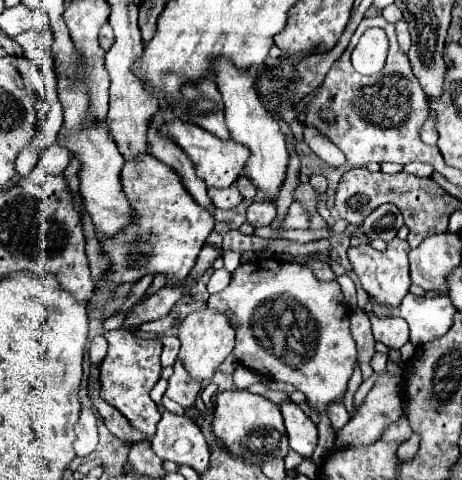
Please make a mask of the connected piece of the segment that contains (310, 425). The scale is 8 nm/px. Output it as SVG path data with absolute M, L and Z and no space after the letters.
M288 402L282 404L282 416L284 416L284 424L288 430L288 440L290 440L290 448L294 452L298 452L300 456L308 458L316 444L318 444L318 430L316 424L298 408L298 404Z

